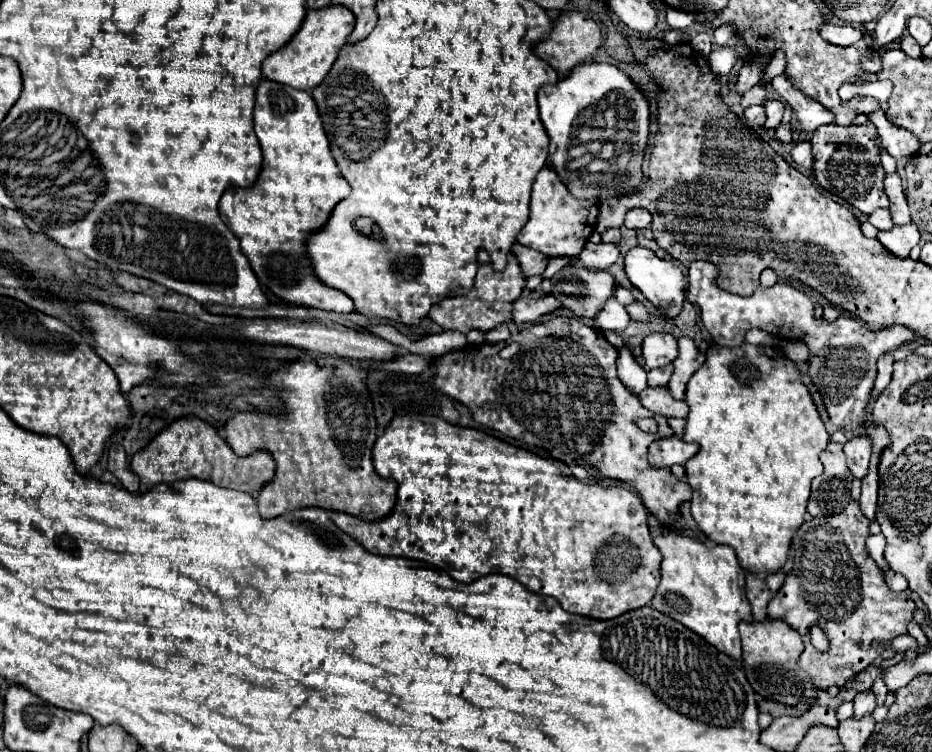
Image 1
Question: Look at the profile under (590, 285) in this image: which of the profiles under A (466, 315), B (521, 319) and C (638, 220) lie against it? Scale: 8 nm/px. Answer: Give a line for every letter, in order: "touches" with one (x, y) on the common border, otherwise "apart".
A: apart
B: touches (556, 298)
C: apart

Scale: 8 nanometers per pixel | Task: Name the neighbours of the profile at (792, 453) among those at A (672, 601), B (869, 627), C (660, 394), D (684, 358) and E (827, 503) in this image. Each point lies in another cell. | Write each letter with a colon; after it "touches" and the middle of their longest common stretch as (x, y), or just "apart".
A: touches (735, 554)
B: touches (798, 528)
C: touches (688, 407)
D: touches (692, 374)
E: touches (816, 477)

